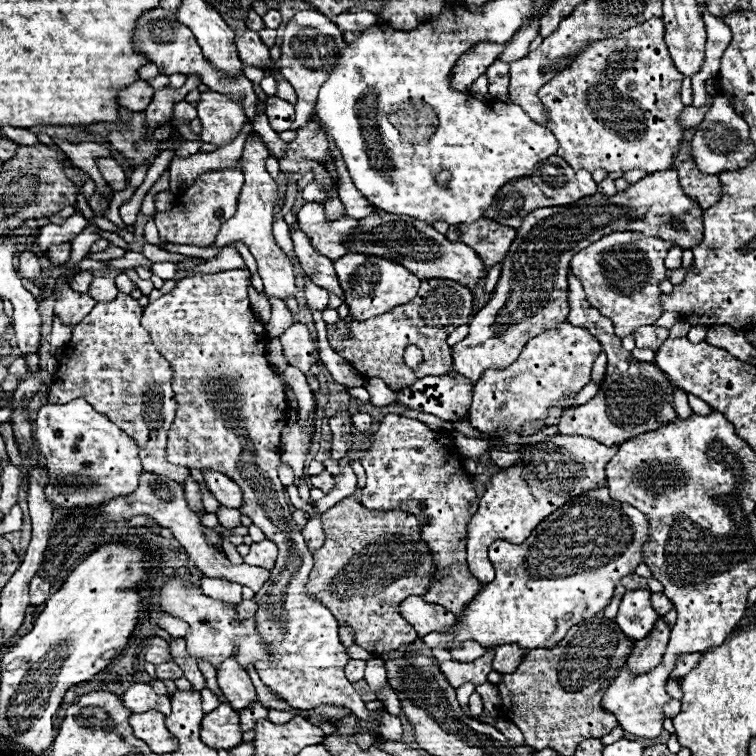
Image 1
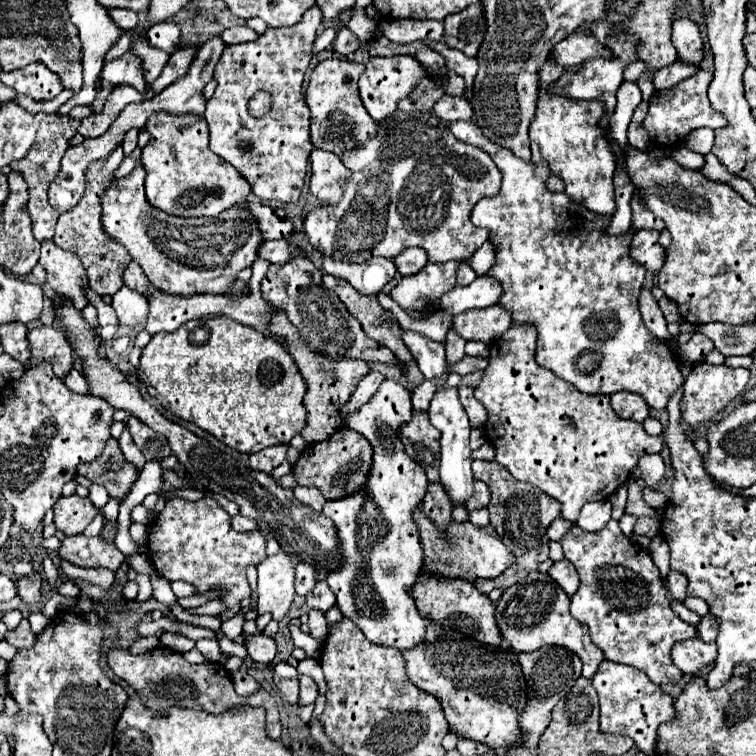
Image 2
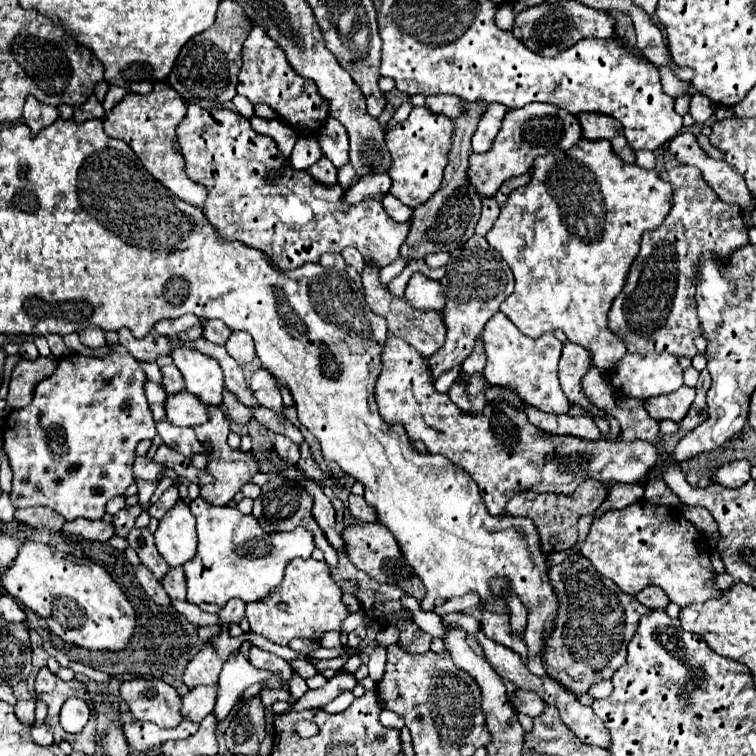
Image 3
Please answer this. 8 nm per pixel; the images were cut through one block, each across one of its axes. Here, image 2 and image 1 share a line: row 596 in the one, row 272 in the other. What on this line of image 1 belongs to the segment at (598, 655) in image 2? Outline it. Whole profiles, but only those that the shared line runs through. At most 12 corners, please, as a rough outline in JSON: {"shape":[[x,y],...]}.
{"shape":[[678,172],[534,210],[452,348],[476,382],[566,322],[572,256],[604,234],[704,240]]}

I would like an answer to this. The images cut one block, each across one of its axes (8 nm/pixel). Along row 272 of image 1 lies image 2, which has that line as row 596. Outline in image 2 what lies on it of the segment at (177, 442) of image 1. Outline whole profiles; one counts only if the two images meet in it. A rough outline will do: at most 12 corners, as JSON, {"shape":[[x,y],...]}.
{"shape":[[172,498],[150,526],[166,580],[218,590],[236,616],[246,566],[266,558],[258,530],[232,530],[212,498]]}

